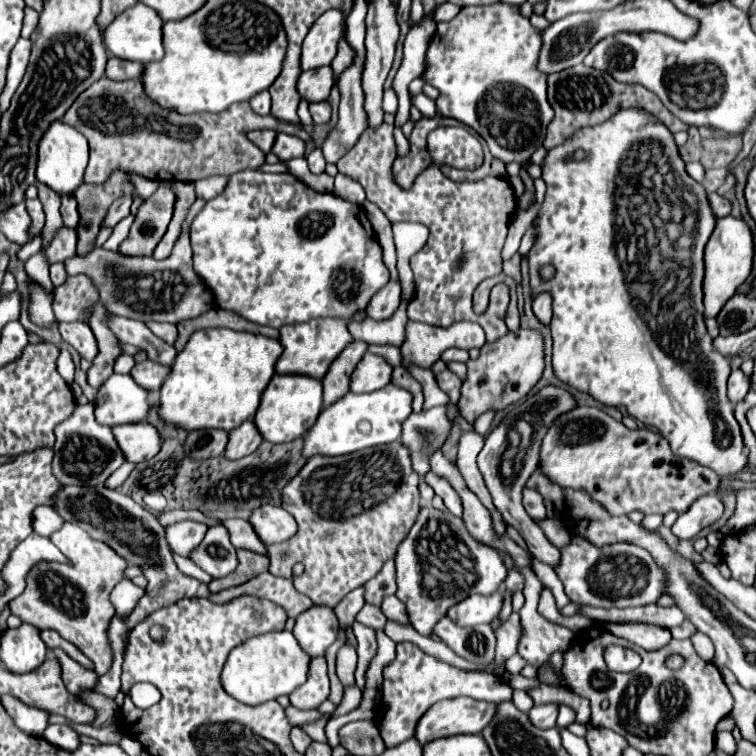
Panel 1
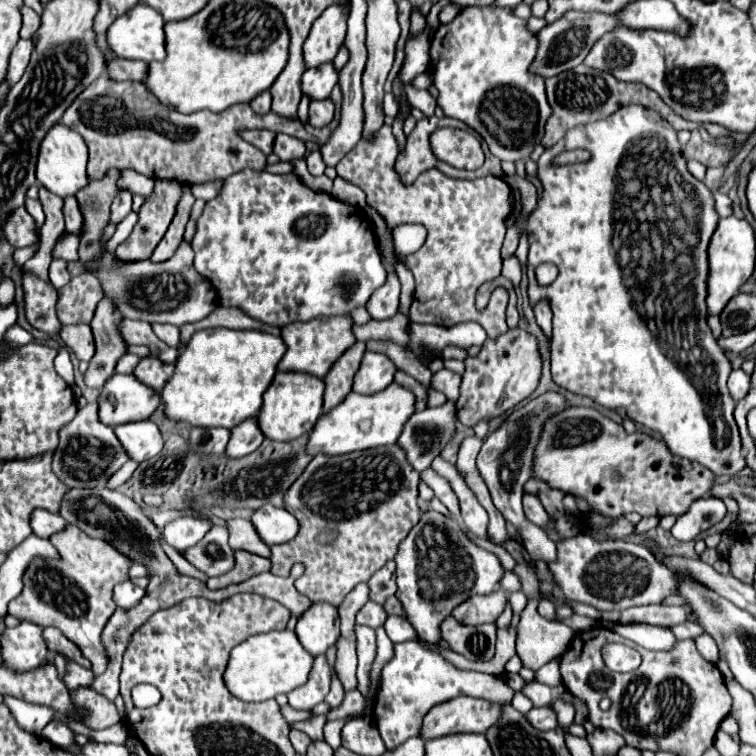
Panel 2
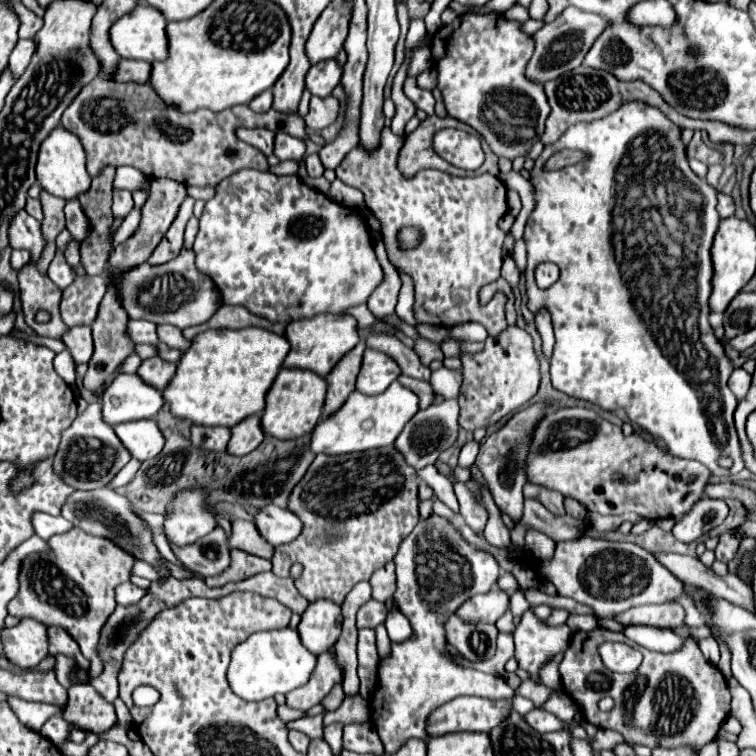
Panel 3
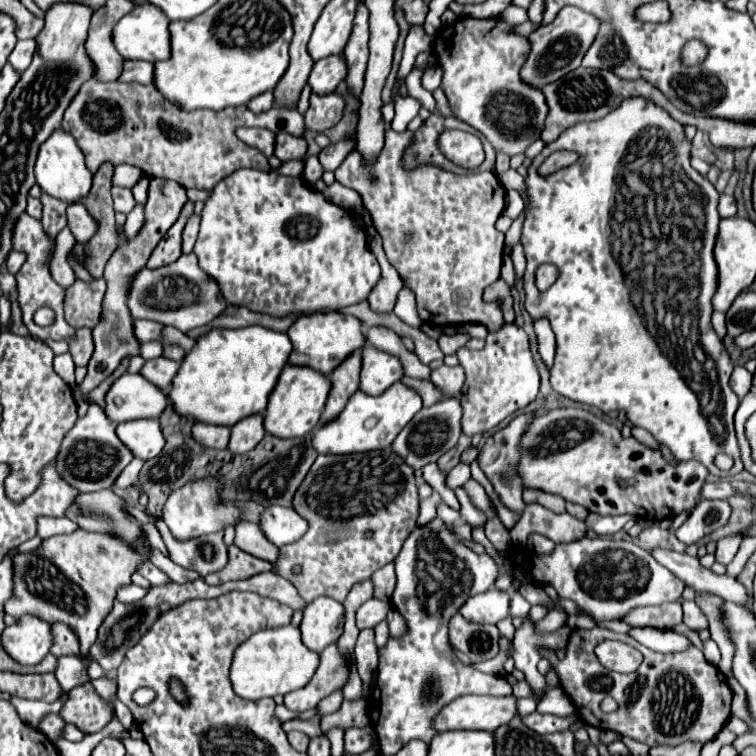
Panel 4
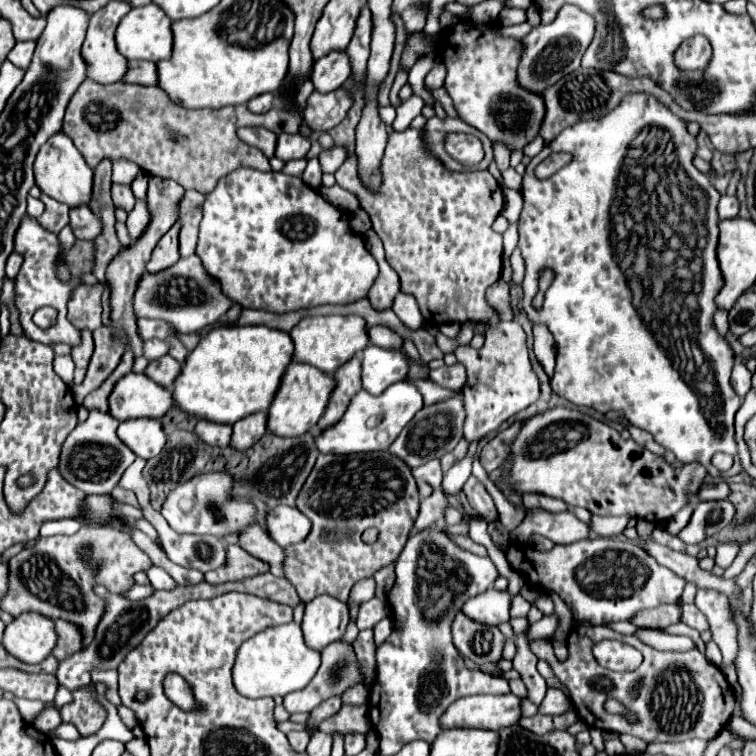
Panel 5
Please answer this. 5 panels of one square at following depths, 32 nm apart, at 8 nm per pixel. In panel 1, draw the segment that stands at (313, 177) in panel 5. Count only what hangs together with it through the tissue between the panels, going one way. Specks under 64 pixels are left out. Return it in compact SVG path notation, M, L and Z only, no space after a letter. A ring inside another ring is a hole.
M320 148L312 150L312 152L306 156L306 160L308 160L308 168L310 168L312 174L322 174L322 172L324 172L326 162L324 162L324 156L322 156L322 150L320 150Z

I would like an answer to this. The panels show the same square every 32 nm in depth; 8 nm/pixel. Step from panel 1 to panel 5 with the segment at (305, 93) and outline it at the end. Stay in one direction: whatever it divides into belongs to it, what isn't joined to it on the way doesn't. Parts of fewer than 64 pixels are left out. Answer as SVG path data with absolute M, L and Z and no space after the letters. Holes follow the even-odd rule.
M346 50L330 52L314 62L312 68L312 82L318 92L332 92L340 88L352 74L350 58Z

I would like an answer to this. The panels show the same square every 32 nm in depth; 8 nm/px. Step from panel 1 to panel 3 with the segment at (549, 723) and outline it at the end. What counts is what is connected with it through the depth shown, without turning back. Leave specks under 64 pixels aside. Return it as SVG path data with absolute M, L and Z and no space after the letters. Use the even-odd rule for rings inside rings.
M534 708L532 712L528 712L528 714L524 716L524 720L526 720L536 732L540 732L540 734L544 734L544 732L556 732L556 730L566 728L566 724L564 724L560 718L556 718L556 716L550 714L550 712L544 712L544 710L540 710L540 708Z

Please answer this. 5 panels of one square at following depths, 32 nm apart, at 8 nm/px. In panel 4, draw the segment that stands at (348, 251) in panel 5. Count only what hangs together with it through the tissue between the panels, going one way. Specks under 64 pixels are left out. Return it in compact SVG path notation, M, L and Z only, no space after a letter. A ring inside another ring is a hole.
M240 168L238 172L232 172L230 176L226 176L224 180L220 180L220 184L216 184L216 188L212 190L212 194L208 196L208 200L204 202L204 210L202 210L202 222L200 222L200 234L196 240L196 248L194 254L200 260L200 268L212 276L222 294L226 296L226 300L234 306L244 306L248 310L254 312L266 312L270 316L286 316L286 314L312 314L316 310L322 308L344 308L350 304L358 304L362 300L366 300L366 296L370 294L370 290L374 288L374 284L380 280L380 266L376 262L376 258L372 256L368 244L366 244L366 234L362 228L358 228L358 224L354 222L354 214L332 204L330 200L326 200L316 188L304 184L302 178L292 178L292 176L282 176L278 172L260 172L260 170L252 170L252 168ZM290 220L294 220L294 236L288 232L288 224Z

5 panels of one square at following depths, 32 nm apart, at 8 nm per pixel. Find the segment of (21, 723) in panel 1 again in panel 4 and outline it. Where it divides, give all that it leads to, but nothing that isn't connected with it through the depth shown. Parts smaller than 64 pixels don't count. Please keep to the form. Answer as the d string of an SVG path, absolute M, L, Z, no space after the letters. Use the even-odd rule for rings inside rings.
M63 691L61 697L50 704L36 702L36 700L22 700L22 698L12 698L12 704L16 706L22 722L26 722L26 724L30 724L30 726L36 728L38 718L40 718L44 712L58 712L67 701L67 698L67 691Z

